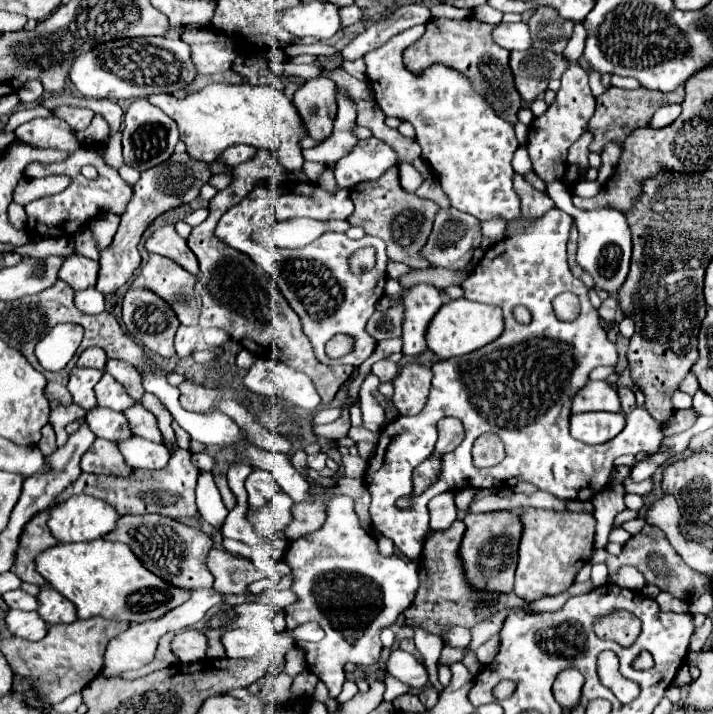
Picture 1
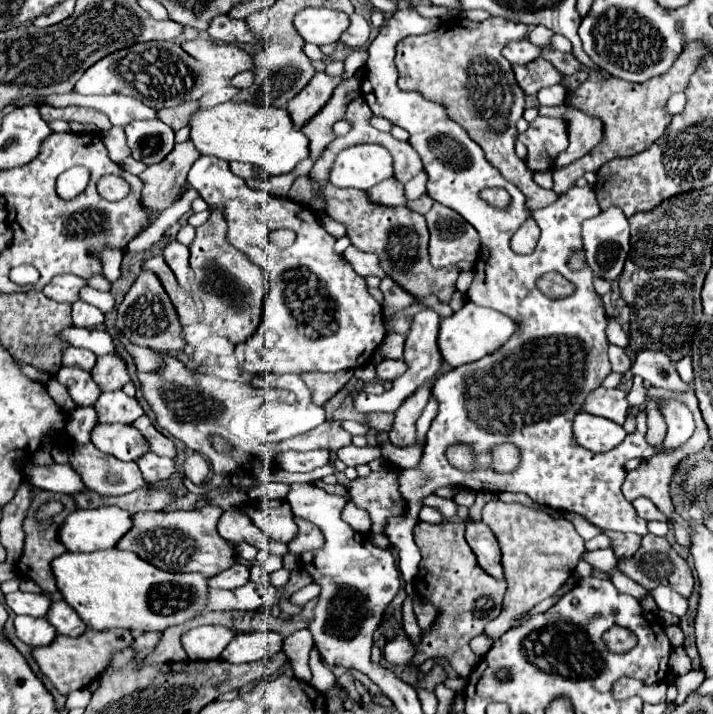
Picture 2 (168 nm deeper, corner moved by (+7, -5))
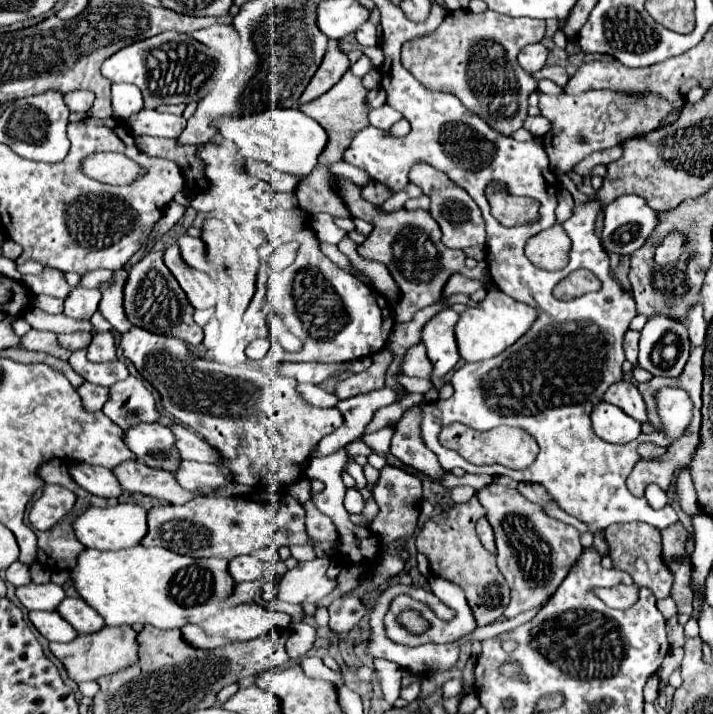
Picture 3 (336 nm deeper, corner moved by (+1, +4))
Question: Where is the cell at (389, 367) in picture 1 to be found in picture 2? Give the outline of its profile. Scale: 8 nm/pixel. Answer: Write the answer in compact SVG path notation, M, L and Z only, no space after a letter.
M383 359L377 365L377 379L381 379L381 381L395 381L403 373L405 373L405 361L403 359L397 359L397 361Z

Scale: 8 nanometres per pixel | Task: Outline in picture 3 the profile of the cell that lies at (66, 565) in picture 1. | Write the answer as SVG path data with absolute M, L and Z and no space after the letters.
M145 546L119 552L87 548L79 554L71 578L79 596L105 618L107 626L151 624L163 630L201 624L221 610L233 588L231 576L227 588L227 560L223 558L189 558L165 548Z

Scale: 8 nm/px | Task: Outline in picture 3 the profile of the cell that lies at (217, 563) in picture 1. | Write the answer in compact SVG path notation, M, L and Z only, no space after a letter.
M237 556L229 562L229 572L235 578L235 582L257 580L265 570L267 570L267 564L257 556Z

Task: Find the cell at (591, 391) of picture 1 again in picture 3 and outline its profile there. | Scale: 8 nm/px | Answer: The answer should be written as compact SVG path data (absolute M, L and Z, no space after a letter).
M615 382L609 386L609 390L605 392L605 398L609 404L619 406L625 414L633 416L639 422L647 422L647 408L645 408L645 400L639 394L637 386L633 382Z

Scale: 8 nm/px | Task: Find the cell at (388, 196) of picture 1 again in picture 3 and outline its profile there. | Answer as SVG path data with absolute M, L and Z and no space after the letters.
M339 178L339 186L343 186L343 196L347 198L347 206L355 218L363 218L373 224L373 232L367 236L367 240L357 248L357 252L367 258L375 260L387 266L391 272L393 280L397 282L399 290L403 292L401 302L393 308L393 318L395 322L407 322L413 318L415 310L429 306L431 302L439 300L439 294L443 292L443 282L455 270L463 270L467 278L485 280L489 284L491 281L487 263L482 262L482 272L479 270L469 270L465 266L465 252L463 250L451 250L441 242L441 230L439 224L431 218L427 210L397 210L391 214L385 214L377 210L377 206L369 204L367 200L361 198L361 188L355 186L347 178Z

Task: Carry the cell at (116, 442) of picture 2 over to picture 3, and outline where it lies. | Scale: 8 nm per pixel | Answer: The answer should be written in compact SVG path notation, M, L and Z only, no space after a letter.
M155 422L155 424L139 424L131 426L129 432L125 432L127 446L137 454L139 462L165 470L165 472L177 472L181 464L179 450L175 448L175 434L171 428Z

